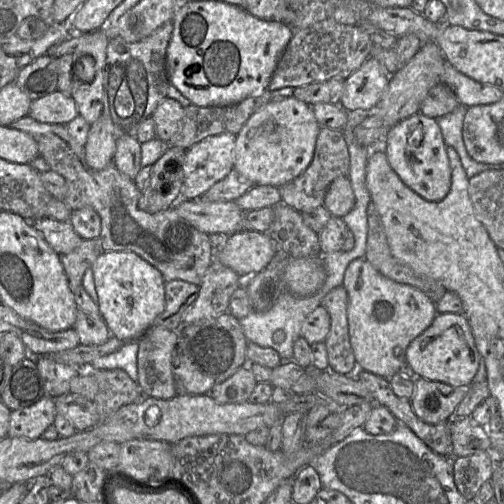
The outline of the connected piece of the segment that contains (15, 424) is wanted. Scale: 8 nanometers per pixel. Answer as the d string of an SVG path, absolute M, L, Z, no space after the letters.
M45 395L29 407L11 411L7 436L32 440L41 438L55 417L55 400Z

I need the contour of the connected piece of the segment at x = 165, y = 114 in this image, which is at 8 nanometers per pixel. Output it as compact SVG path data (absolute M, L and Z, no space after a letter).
M162 99L151 116L155 122L156 137L168 143L179 130L185 114L184 109L175 99Z

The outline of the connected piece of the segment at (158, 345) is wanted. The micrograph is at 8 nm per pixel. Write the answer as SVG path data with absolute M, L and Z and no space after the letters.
M151 327L137 342L137 384L143 396L167 400L177 395L172 361L178 332Z

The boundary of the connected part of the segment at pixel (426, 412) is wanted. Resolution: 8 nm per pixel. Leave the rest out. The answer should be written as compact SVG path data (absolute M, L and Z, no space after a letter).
M416 377L410 399L415 415L428 424L451 420L457 406L465 396L465 388Z

